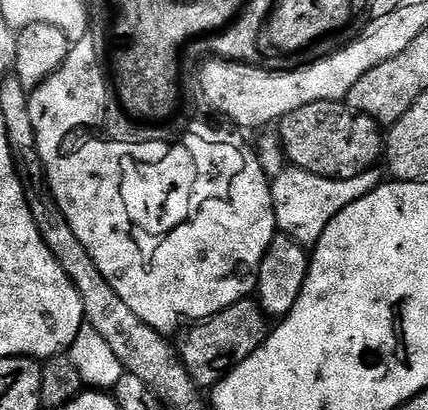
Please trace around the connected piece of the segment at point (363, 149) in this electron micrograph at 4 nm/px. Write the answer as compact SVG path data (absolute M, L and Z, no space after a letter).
M343 100L305 104L305 108L289 112L277 126L286 159L294 169L337 180L353 180L353 176L374 170L380 165L379 161L384 161L383 130L376 118L359 113Z

